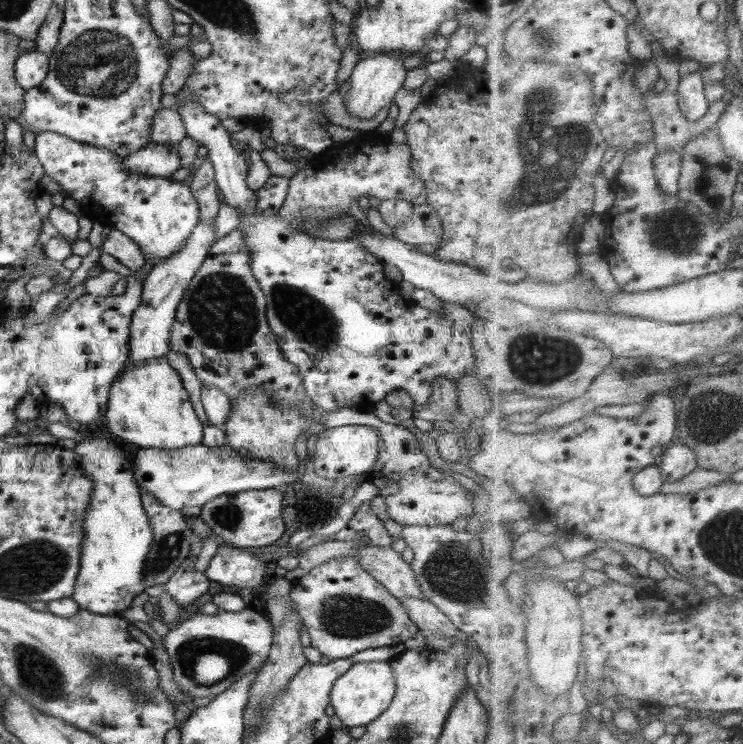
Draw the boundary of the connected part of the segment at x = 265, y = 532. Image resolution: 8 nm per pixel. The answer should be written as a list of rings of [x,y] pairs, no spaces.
[[[278,489],[245,490],[223,494],[203,504],[199,517],[227,544],[236,548],[271,546],[284,535],[286,528],[282,510],[282,492]]]

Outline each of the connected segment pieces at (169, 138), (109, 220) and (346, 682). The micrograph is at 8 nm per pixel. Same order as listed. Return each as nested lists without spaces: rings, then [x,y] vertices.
[[[162,107],[155,115],[151,126],[151,140],[161,145],[178,144],[187,132],[180,113],[174,108]]]
[[[40,131],[35,135],[33,150],[44,167],[45,175],[56,180],[67,197],[79,202],[81,213],[93,222],[100,222],[128,235],[128,238],[141,246],[145,260],[149,260],[146,263],[155,265],[178,252],[185,246],[188,236],[200,220],[198,202],[186,182],[178,182],[170,177],[153,177],[132,172],[124,166],[123,157],[104,147],[78,142],[52,131]]]
[[[389,661],[354,663],[334,683],[329,694],[329,703],[335,708],[335,714],[344,727],[366,726],[386,711],[396,692],[394,671]]]

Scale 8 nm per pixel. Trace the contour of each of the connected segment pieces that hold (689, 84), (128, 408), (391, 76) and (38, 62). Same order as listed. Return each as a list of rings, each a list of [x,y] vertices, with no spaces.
[[[702,72],[689,74],[682,79],[680,104],[692,122],[698,122],[710,112],[711,102],[707,97],[706,85]]]
[[[151,358],[140,365],[132,365],[118,373],[111,384],[108,394],[108,405],[104,420],[108,432],[112,433],[126,447],[179,449],[202,444],[204,426],[196,416],[188,392],[182,384],[180,375],[165,359]]]
[[[374,54],[372,58],[359,60],[352,71],[350,91],[346,93],[343,102],[348,112],[361,119],[371,119],[384,106],[390,105],[396,93],[404,87],[407,70],[404,68],[404,55],[399,54]]]
[[[38,50],[22,52],[15,63],[15,79],[22,89],[30,90],[46,78],[49,66],[49,55]]]

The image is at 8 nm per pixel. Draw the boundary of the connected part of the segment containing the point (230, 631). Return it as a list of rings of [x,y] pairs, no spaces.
[[[218,611],[218,614],[189,614],[174,630],[163,636],[163,645],[172,663],[174,680],[192,697],[213,697],[223,693],[242,676],[258,672],[267,661],[272,644],[272,623],[259,611]]]

